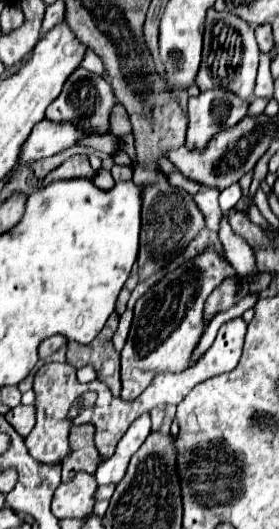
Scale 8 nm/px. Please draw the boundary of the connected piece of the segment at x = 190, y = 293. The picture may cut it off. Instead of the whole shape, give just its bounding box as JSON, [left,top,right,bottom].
[121,245,237,399]

